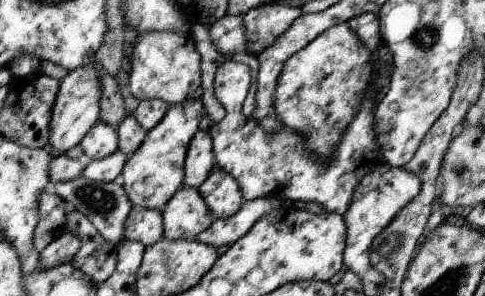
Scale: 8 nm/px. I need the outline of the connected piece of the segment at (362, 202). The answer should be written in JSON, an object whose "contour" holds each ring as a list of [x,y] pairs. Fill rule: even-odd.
{"contour":[[[388,164],[381,165],[363,177],[362,183],[353,193],[348,211],[342,215],[349,227],[345,252],[345,265],[349,271],[359,276],[365,267],[370,266],[370,251],[379,233],[387,229],[395,217],[406,214],[407,207],[420,192],[421,178],[407,172],[407,169],[392,168]]]}

